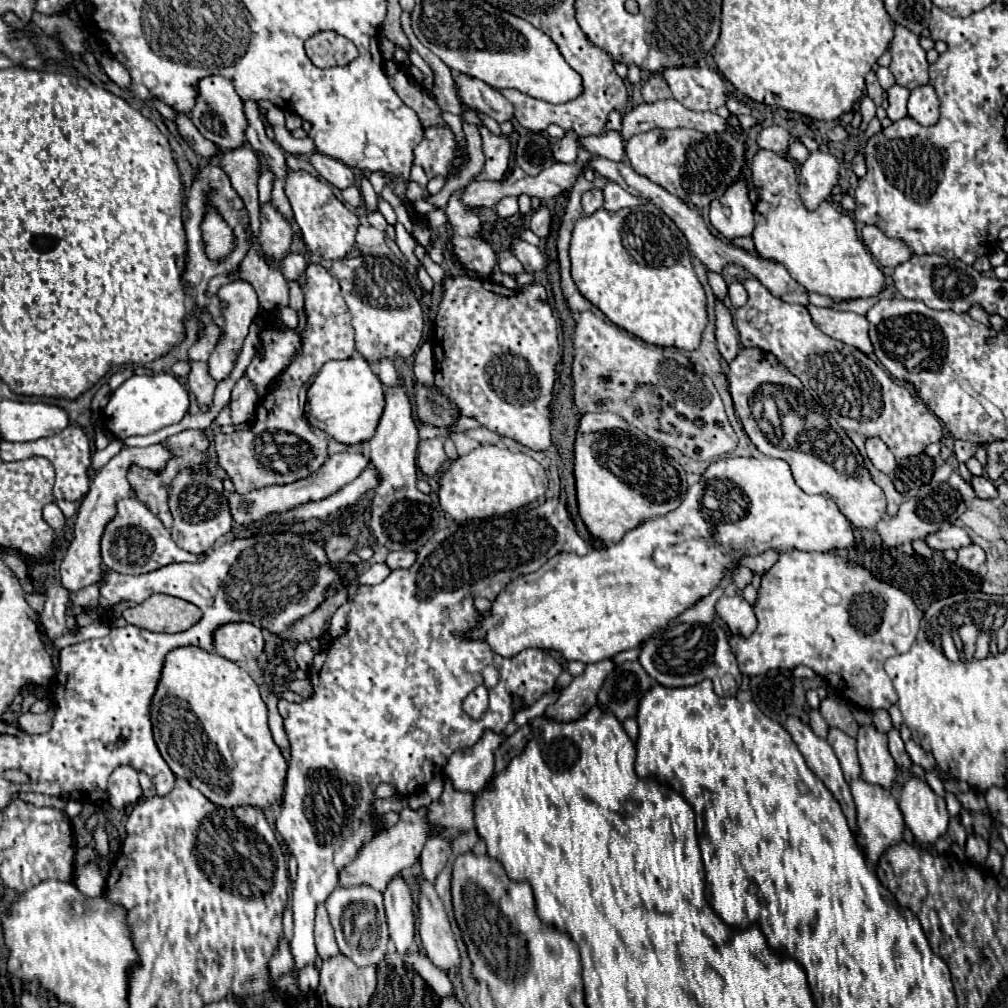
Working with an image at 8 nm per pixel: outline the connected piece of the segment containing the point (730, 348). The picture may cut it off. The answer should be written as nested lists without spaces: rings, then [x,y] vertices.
[[[717,300],[717,306],[715,306],[715,314],[717,314],[717,332],[715,332],[717,334],[717,348],[723,356],[723,360],[727,364],[731,364],[741,350],[739,334],[733,326],[733,318],[731,318],[729,310],[719,300]]]

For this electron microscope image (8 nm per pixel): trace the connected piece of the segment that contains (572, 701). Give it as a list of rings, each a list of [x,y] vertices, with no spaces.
[[[601,660],[589,664],[581,676],[575,676],[573,682],[567,688],[563,688],[559,700],[545,710],[545,716],[569,722],[585,714],[593,704],[597,704],[597,694],[607,674],[611,674],[613,670],[615,670],[613,660]]]

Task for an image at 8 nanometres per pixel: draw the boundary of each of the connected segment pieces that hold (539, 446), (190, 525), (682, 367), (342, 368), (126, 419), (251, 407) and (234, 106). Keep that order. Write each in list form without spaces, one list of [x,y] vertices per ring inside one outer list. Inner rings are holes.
[[[429,254],[421,260],[435,284],[441,284],[443,298],[435,316],[433,356],[437,360],[435,390],[449,398],[461,416],[475,418],[481,426],[517,440],[531,450],[547,450],[551,446],[549,404],[555,382],[555,366],[561,360],[557,340],[557,320],[551,308],[543,302],[545,288],[531,284],[519,290],[509,290],[491,280],[473,276],[449,276],[437,266]]]
[[[195,468],[179,470],[179,474],[171,482],[167,502],[173,514],[171,536],[175,544],[187,552],[201,554],[209,550],[221,536],[229,534],[233,528],[233,518],[229,512],[229,500],[223,488],[223,480],[209,472],[201,472]]]
[[[589,310],[577,316],[573,346],[573,396],[581,414],[619,414],[649,438],[673,446],[693,460],[713,460],[735,450],[737,436],[713,382],[705,374],[697,374],[681,352],[647,344]]]
[[[359,356],[347,360],[333,360],[321,368],[309,388],[305,416],[309,424],[321,428],[337,442],[361,444],[373,438],[383,408],[383,382],[377,378],[377,374],[373,374],[369,362]]]
[[[145,374],[131,376],[125,380],[109,398],[109,404],[103,410],[107,430],[125,440],[129,436],[147,436],[169,424],[177,424],[189,408],[189,394],[183,384],[173,374]]]
[[[241,378],[237,380],[237,384],[231,390],[231,420],[233,424],[241,424],[247,418],[251,418],[255,414],[257,408],[257,394],[253,392],[253,386],[249,384],[249,378]]]
[[[207,76],[197,82],[197,98],[195,106],[189,112],[197,130],[217,144],[221,150],[239,148],[245,142],[245,116],[243,116],[243,100],[237,96],[233,82],[223,76]]]

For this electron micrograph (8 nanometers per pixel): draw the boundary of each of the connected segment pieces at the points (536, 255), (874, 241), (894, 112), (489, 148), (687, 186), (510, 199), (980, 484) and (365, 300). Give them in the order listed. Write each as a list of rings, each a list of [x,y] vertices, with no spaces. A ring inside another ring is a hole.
[[[515,242],[513,252],[519,258],[519,262],[523,264],[525,272],[533,274],[533,272],[539,272],[539,270],[545,268],[545,258],[543,258],[543,254],[539,252],[537,246],[531,246],[527,242]]]
[[[865,226],[861,230],[861,238],[865,246],[871,250],[871,254],[879,260],[879,264],[889,266],[889,268],[895,268],[897,264],[909,260],[909,256],[913,254],[911,248],[903,240],[889,238],[877,226]]]
[[[893,84],[889,90],[887,90],[887,100],[889,100],[889,108],[887,108],[887,116],[895,122],[895,120],[901,120],[907,116],[907,100],[909,100],[909,90],[899,86],[899,84]]]
[[[487,126],[479,128],[481,140],[483,140],[483,154],[485,154],[485,166],[483,170],[473,178],[473,182],[493,180],[499,182],[509,166],[509,146],[505,134],[493,134]]]
[[[731,114],[727,118],[727,124],[729,128],[733,128],[733,132],[703,134],[691,128],[657,128],[635,134],[625,144],[625,154],[637,174],[647,176],[651,182],[663,186],[669,194],[681,198],[685,204],[707,208],[713,200],[721,198],[731,184],[739,180],[741,172],[747,166],[747,144],[741,136],[737,116]]]
[[[507,196],[507,198],[499,200],[499,204],[495,206],[495,210],[497,210],[497,216],[515,216],[519,212],[517,198],[515,196]]]
[[[973,476],[973,490],[981,500],[995,500],[999,496],[995,484],[983,476],[979,476],[979,478]]]
[[[347,256],[333,262],[331,274],[339,280],[343,298],[353,316],[357,352],[361,352],[367,360],[413,356],[413,352],[419,348],[421,342],[423,312],[403,272],[387,258]],[[373,272],[377,272],[377,284]]]

